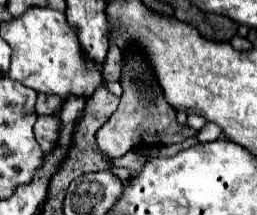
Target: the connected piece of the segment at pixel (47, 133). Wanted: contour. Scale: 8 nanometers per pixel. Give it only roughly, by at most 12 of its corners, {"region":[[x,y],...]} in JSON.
{"region":[[38,117],[34,125],[36,141],[44,153],[56,145],[60,121]]}

